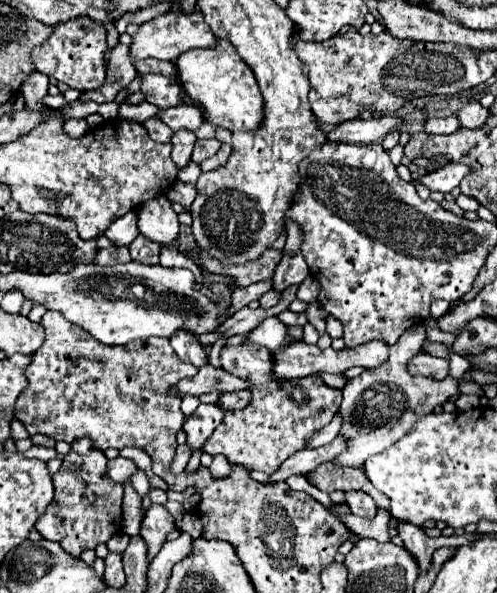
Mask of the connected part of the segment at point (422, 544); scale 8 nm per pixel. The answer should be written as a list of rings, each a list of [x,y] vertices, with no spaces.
[[[399,523],[397,527],[399,531],[399,537],[405,541],[405,549],[415,557],[417,561],[417,567],[419,567],[419,575],[425,575],[429,569],[431,569],[431,557],[433,557],[433,551],[439,549],[439,547],[459,547],[463,543],[469,543],[473,541],[475,537],[473,535],[451,535],[451,537],[427,537],[425,531],[417,525],[411,525],[411,523]]]

